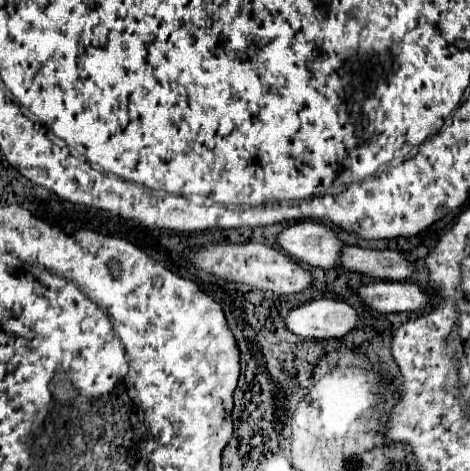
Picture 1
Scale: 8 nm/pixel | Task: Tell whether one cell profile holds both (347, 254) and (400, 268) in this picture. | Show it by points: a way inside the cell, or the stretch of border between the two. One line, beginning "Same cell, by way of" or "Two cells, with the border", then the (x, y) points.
Same cell, by way of (379, 268)

